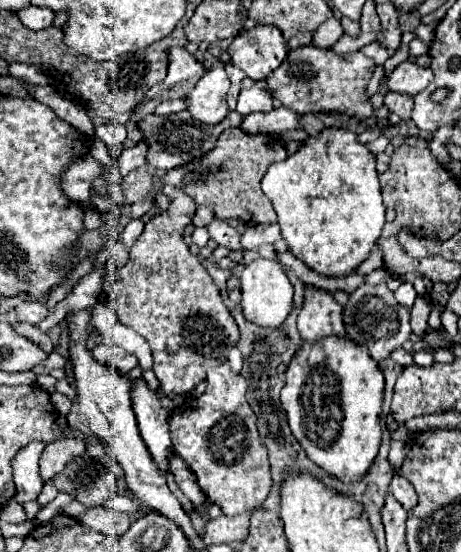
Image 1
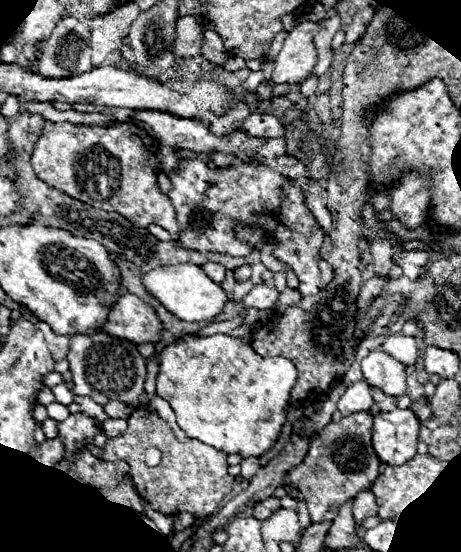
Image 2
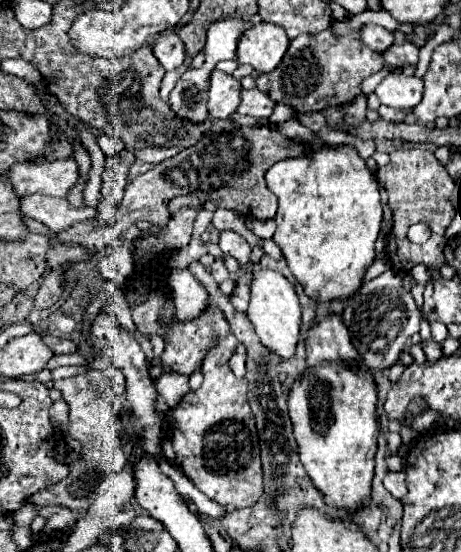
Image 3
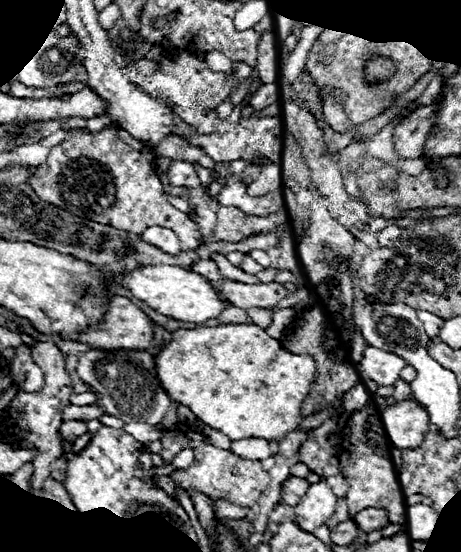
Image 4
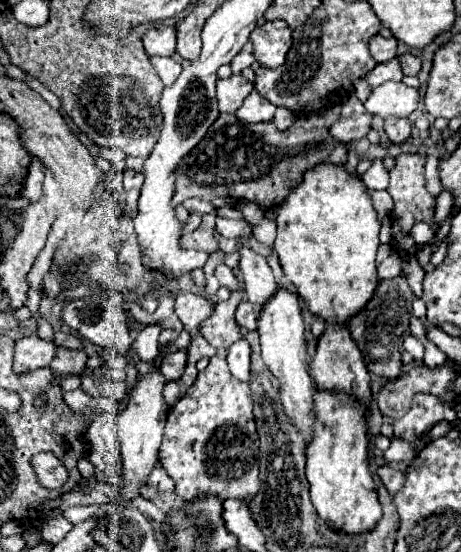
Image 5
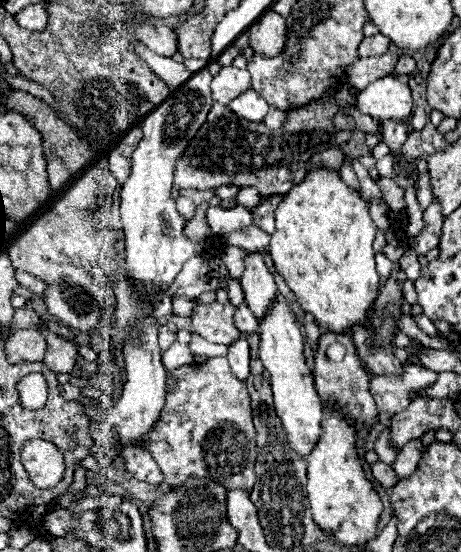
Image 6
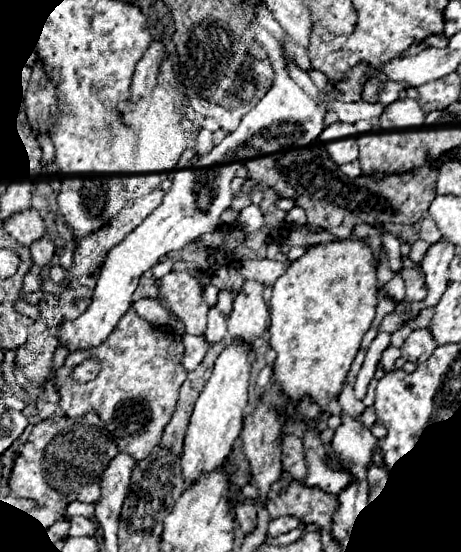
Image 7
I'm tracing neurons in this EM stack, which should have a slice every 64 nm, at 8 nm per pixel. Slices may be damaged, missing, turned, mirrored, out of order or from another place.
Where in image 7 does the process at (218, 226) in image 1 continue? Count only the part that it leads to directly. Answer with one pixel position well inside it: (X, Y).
(248, 321)

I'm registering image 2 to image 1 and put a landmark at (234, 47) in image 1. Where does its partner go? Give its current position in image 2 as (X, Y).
(412, 416)

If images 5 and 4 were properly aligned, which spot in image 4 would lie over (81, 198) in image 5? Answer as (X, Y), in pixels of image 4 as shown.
(359, 187)

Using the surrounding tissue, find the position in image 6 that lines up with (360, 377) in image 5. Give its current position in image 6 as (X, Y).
(356, 373)

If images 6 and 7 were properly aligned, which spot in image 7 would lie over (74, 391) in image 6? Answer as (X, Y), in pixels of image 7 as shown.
(38, 287)

